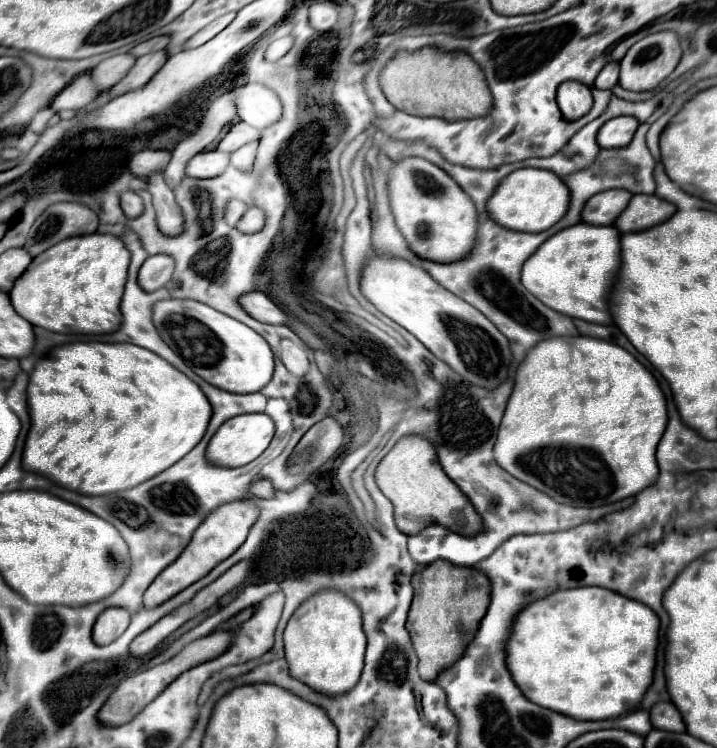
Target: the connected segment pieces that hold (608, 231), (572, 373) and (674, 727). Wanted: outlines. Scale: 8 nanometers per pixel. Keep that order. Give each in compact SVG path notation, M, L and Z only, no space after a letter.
M577 223L549 237L525 261L521 283L557 313L609 325L607 291L611 291L611 283L615 283L615 271L619 271L619 231L611 225L591 227L587 223Z
M583 335L551 337L551 339L539 341L535 347L531 347L527 351L523 363L517 367L515 385L513 385L511 397L507 401L507 409L505 409L505 415L501 421L501 429L499 429L499 437L497 437L493 453L495 453L495 461L505 471L509 471L519 481L529 483L531 487L551 495L555 501L565 503L565 505L573 505L573 507L599 507L599 505L615 503L615 501L621 501L625 497L637 495L639 491L643 491L645 487L655 483L655 479L659 475L655 451L657 451L657 445L665 433L665 427L667 427L665 397L663 397L655 377L631 353L627 353L619 345L613 345L613 343L607 343L603 339L595 339L595 337L583 337Z
M659 701L651 709L651 723L663 731L685 731L683 717L679 709L671 701Z

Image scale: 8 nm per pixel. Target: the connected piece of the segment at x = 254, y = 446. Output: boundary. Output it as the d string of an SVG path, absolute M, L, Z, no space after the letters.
M249 413L249 415L237 415L229 421L225 421L217 433L211 437L209 445L207 445L207 461L211 461L213 465L219 467L241 467L247 465L251 461L255 461L255 457L259 457L267 445L271 443L275 433L275 425L271 423L271 419L263 413Z

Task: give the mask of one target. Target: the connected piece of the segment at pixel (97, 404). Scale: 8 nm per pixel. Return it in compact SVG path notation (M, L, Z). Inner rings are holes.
M77 341L59 345L53 357L37 361L29 375L27 405L31 429L25 441L23 465L51 475L83 495L125 491L159 475L201 441L211 419L211 405L197 383L159 355L131 343Z

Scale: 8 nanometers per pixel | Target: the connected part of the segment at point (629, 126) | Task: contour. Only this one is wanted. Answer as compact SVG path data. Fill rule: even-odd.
M629 115L613 117L599 129L597 143L599 143L599 147L605 147L605 149L627 147L627 143L633 139L637 127L639 127L639 121L635 117L629 117Z

